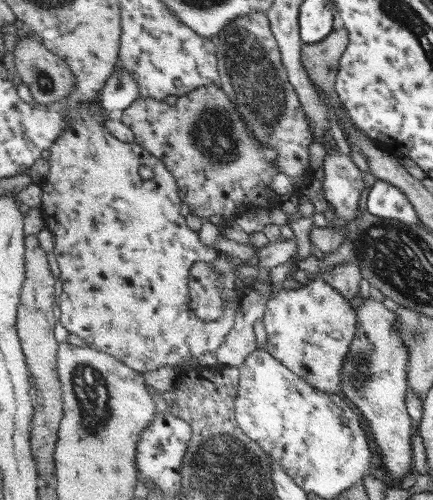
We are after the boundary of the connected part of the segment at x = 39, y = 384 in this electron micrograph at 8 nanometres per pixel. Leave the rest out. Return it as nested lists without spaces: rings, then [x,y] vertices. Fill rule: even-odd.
[[[36,234],[28,236],[25,245],[27,246],[25,254],[27,281],[24,283],[21,294],[18,327],[20,339],[23,342],[23,353],[27,358],[31,373],[31,383],[34,385],[35,414],[31,430],[31,445],[35,464],[43,484],[52,481],[52,477],[56,475],[55,447],[64,413],[62,382],[58,369],[60,342],[54,333],[54,327],[58,321],[54,315],[54,303],[56,303],[54,293],[57,292],[57,279],[54,278],[53,272],[50,270],[48,255],[40,247],[40,241],[38,241]]]

